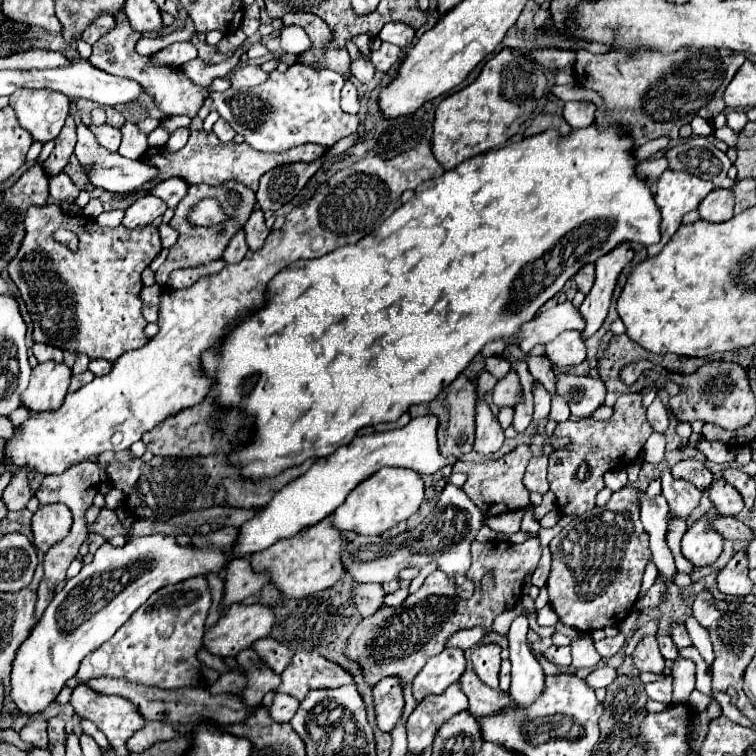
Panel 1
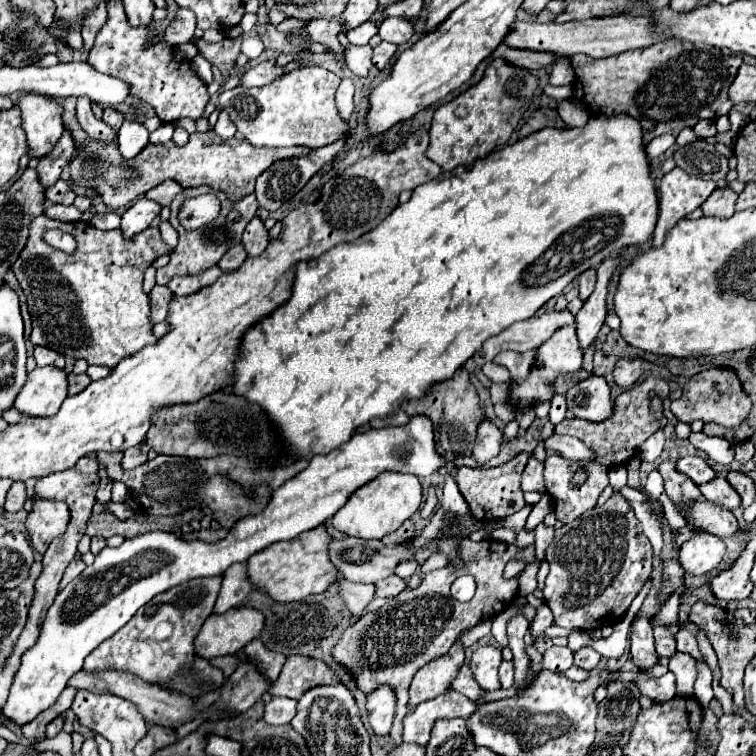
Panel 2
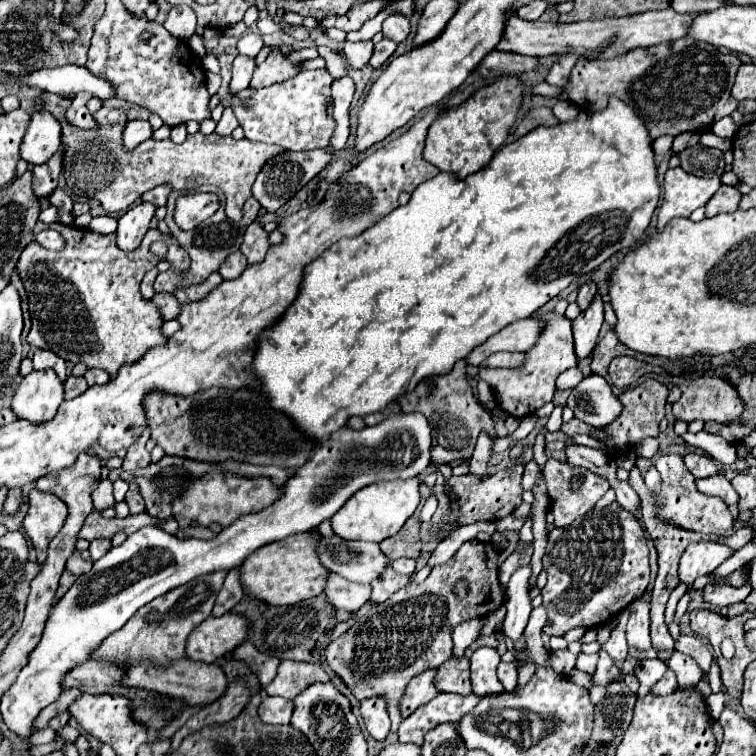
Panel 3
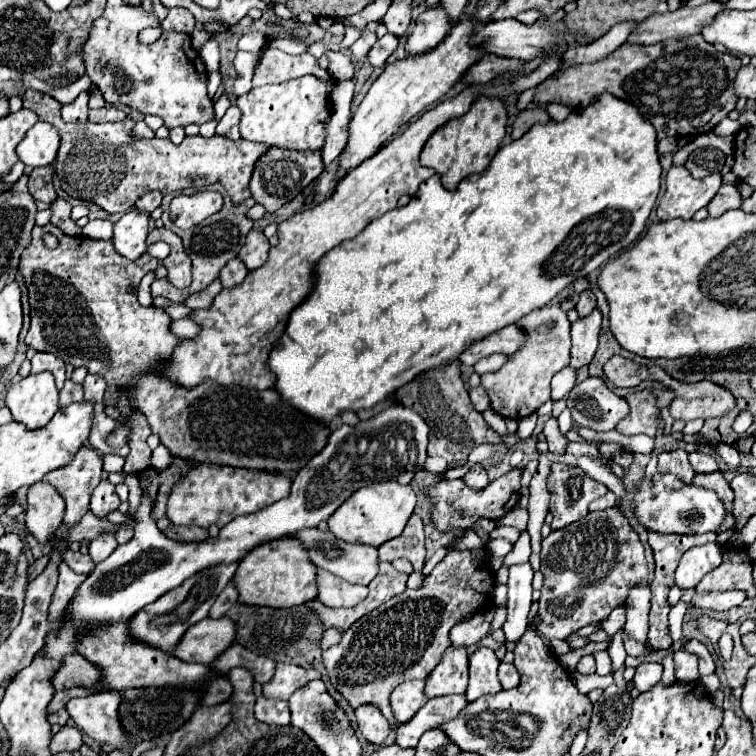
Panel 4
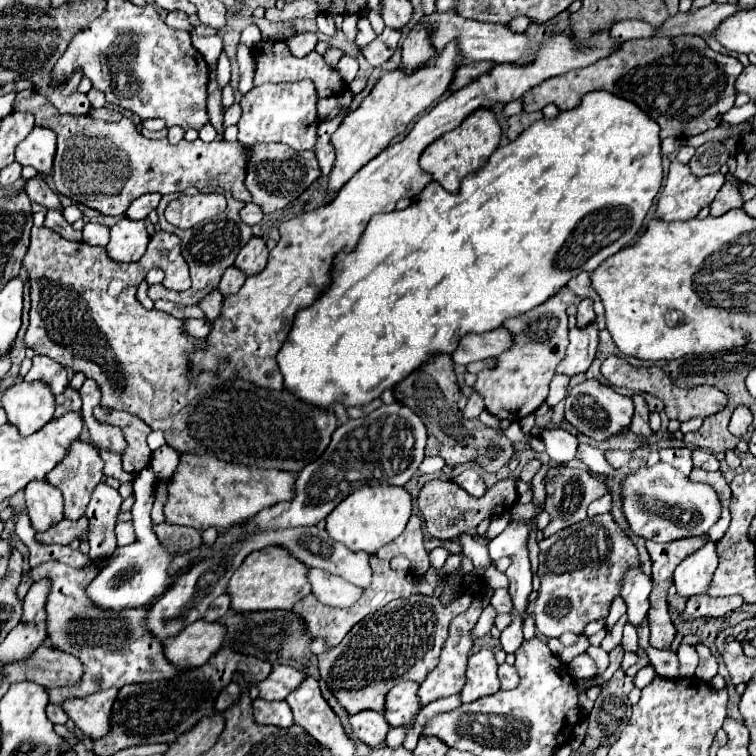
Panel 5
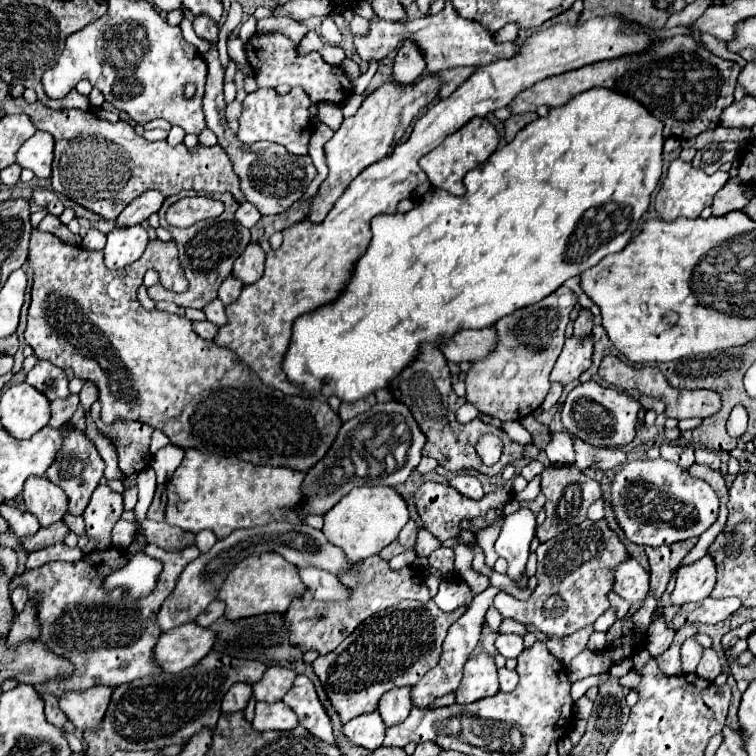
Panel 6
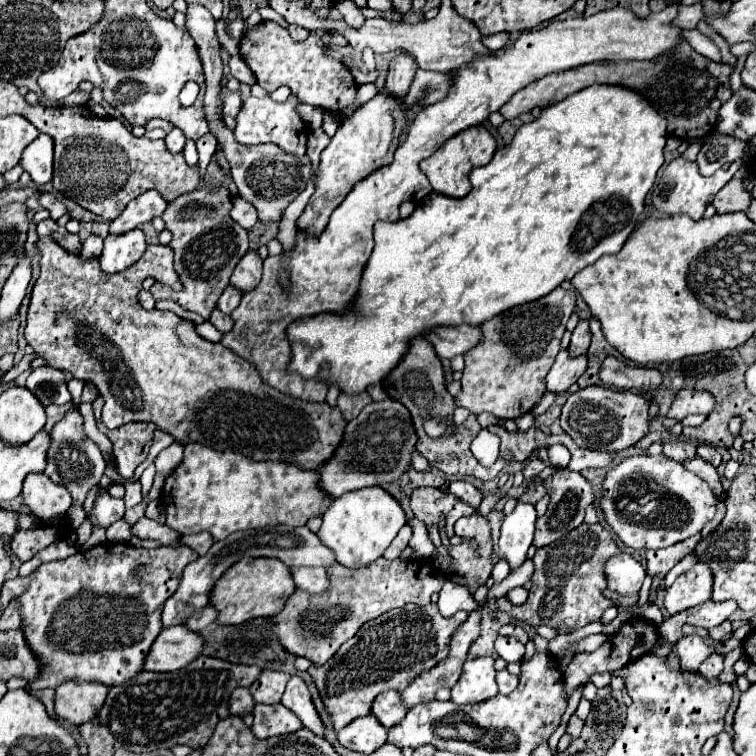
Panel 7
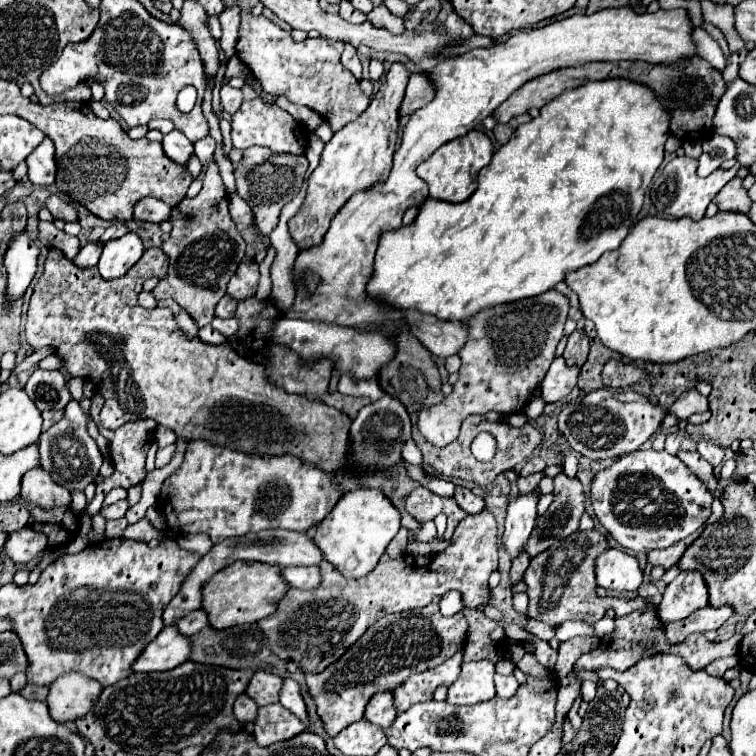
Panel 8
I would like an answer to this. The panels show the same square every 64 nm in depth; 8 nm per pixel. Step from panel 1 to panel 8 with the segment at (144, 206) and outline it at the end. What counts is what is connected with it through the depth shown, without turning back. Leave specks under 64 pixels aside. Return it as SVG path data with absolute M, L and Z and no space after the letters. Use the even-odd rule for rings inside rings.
M128 232L118 240L106 242L98 262L98 272L104 280L120 278L142 258L142 254L144 254L144 246L140 236Z

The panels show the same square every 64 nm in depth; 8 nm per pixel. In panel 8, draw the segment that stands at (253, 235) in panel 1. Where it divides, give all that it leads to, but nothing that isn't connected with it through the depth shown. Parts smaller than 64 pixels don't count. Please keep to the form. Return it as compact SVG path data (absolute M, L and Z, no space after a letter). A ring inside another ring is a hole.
M254 260L250 262L242 262L240 268L236 270L236 274L232 276L232 280L228 282L226 294L234 300L246 300L250 296L256 294L258 290L258 264Z

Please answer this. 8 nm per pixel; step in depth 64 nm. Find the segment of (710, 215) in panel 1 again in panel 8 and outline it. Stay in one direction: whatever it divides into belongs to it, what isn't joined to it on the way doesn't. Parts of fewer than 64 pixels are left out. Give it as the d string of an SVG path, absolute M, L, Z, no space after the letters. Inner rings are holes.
M736 176L736 180L728 182L716 196L714 196L714 204L720 208L720 210L726 210L726 212L740 212L740 214L746 214L752 200L748 198L744 186L742 186L742 178Z

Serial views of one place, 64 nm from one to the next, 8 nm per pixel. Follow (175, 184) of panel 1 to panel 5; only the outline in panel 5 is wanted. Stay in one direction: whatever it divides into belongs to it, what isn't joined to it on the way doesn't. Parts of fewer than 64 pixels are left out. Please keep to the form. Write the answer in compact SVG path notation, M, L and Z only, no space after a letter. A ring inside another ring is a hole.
M144 194L144 196L140 196L140 198L136 198L132 204L130 204L130 208L124 212L124 216L128 218L132 218L132 220L144 220L144 218L148 218L148 214L152 212L152 210L156 210L158 208L158 202L160 202L160 194Z

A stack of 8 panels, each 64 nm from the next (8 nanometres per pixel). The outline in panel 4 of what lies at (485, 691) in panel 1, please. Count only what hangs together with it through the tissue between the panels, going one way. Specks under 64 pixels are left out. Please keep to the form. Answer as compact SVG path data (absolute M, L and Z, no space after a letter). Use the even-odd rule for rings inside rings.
M450 646L442 654L440 664L426 678L424 694L428 698L448 696L448 694L464 694L468 686L468 654L466 648Z

